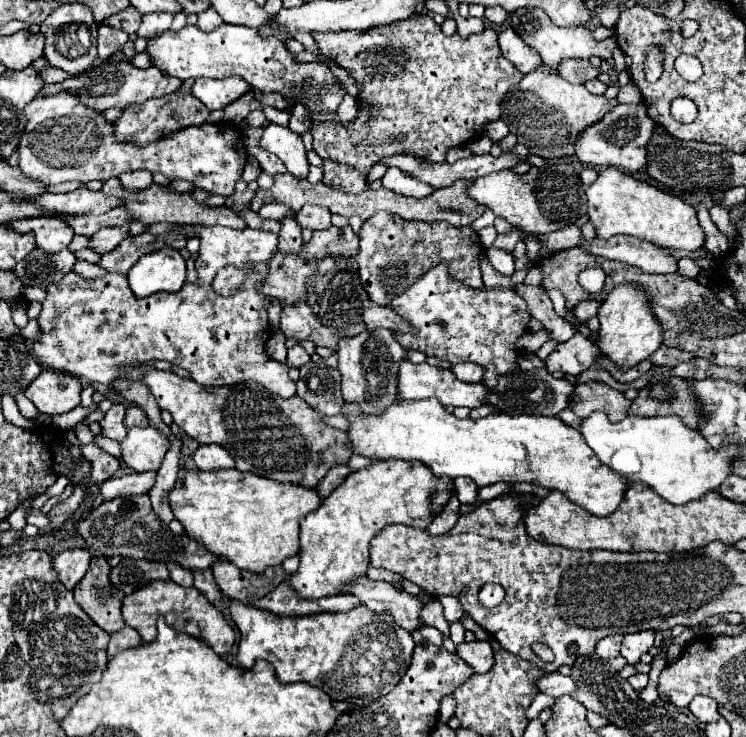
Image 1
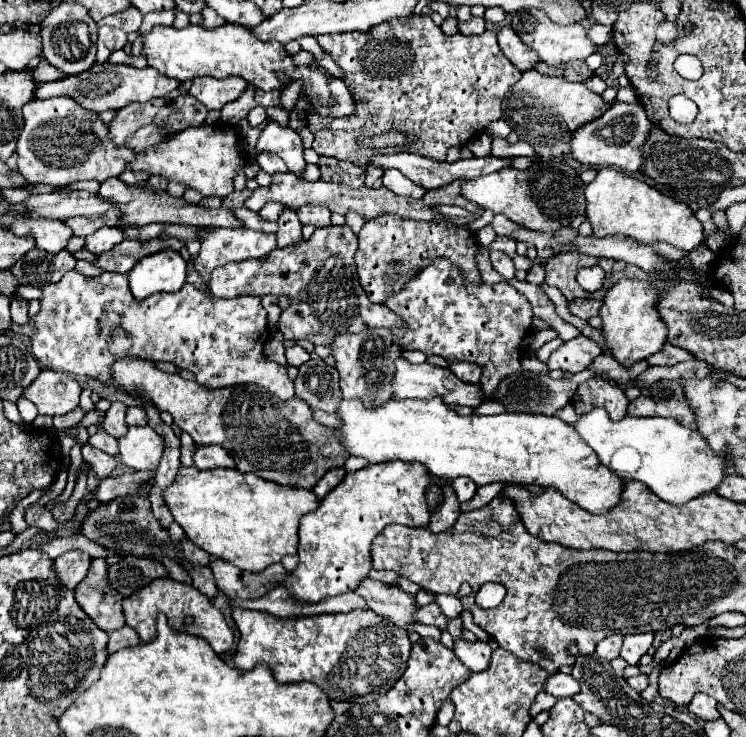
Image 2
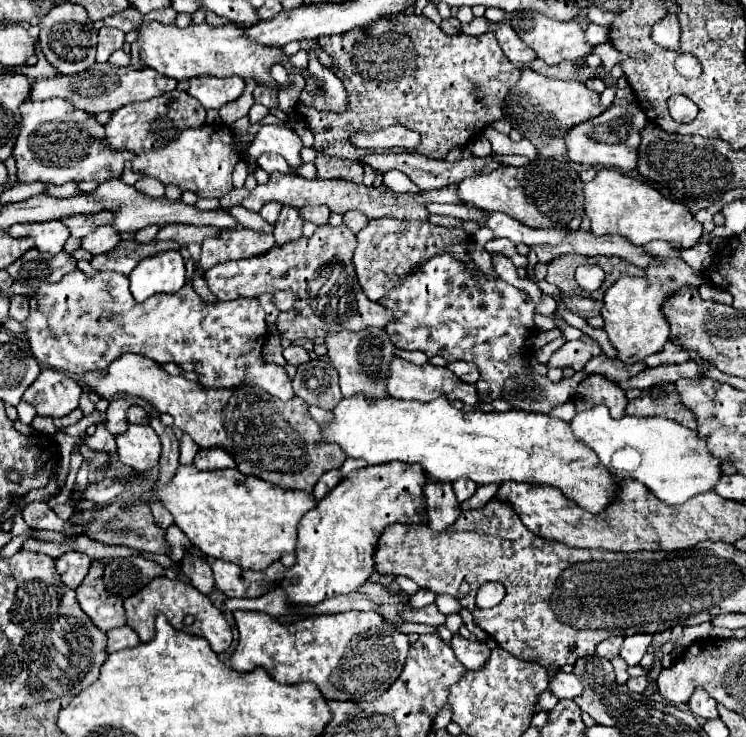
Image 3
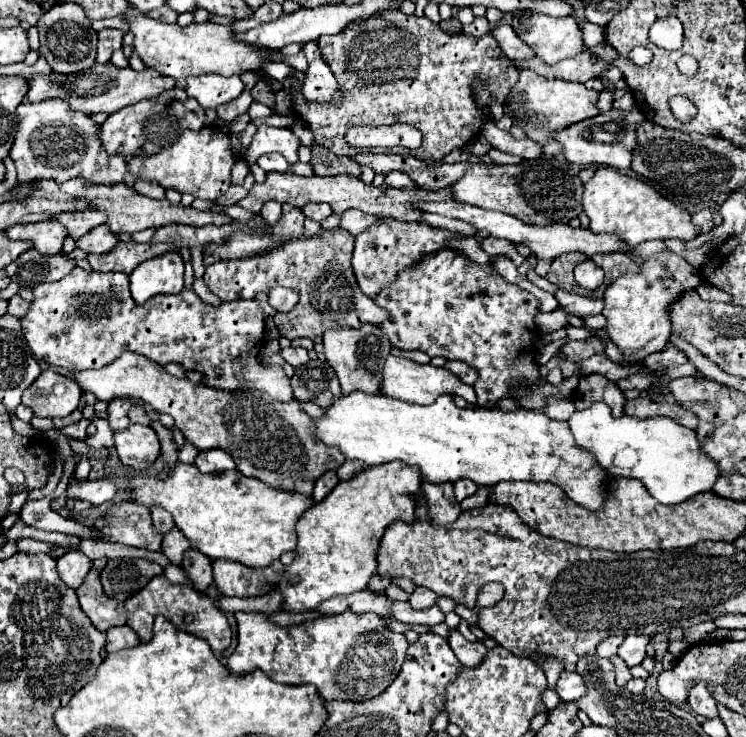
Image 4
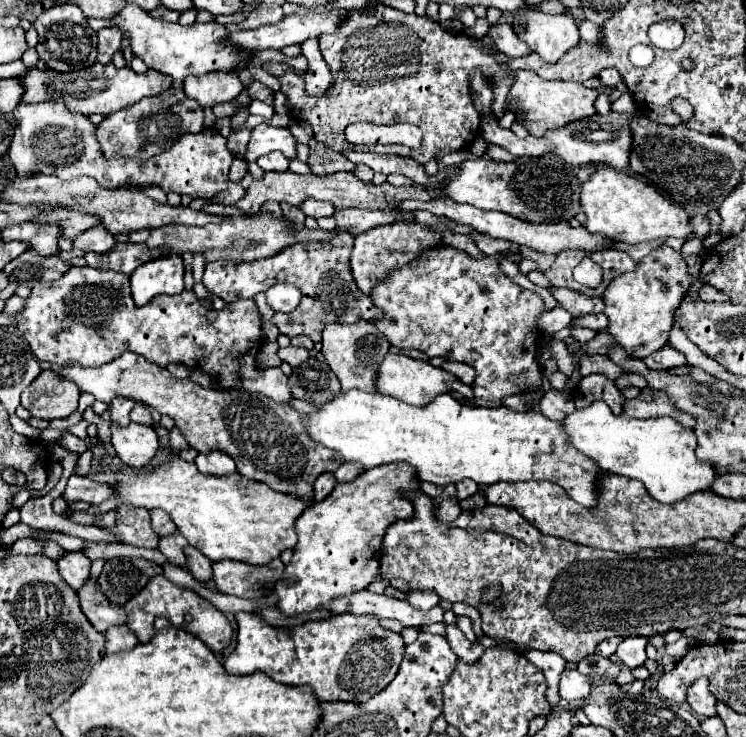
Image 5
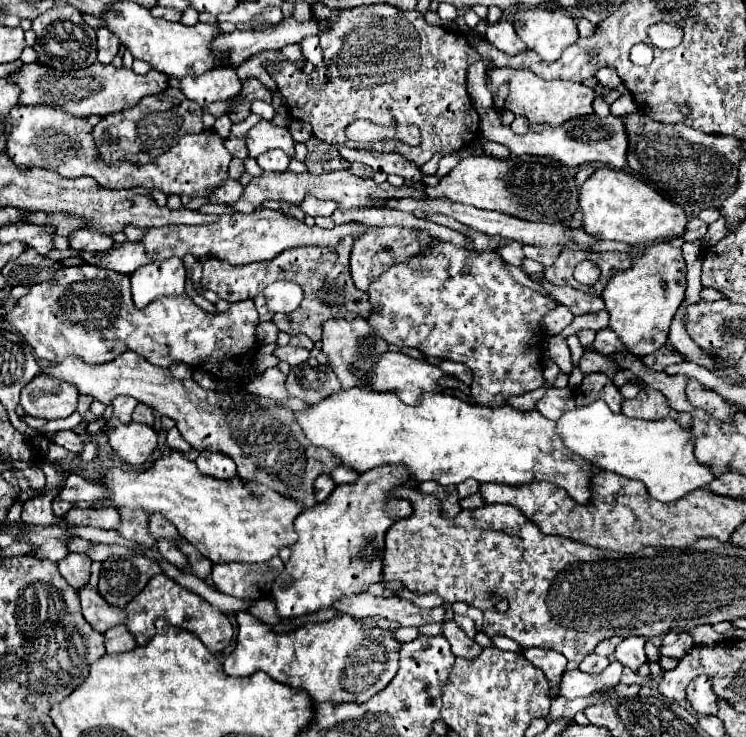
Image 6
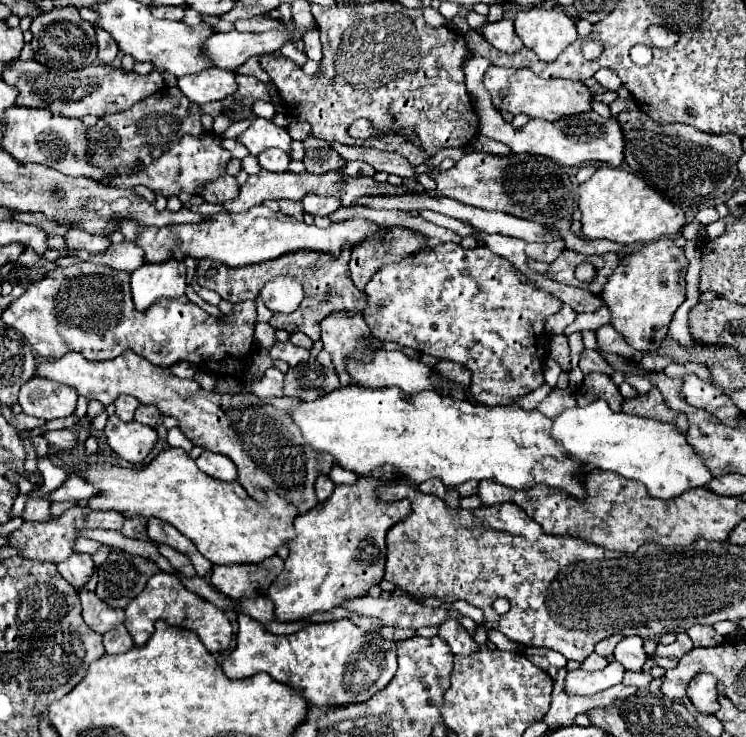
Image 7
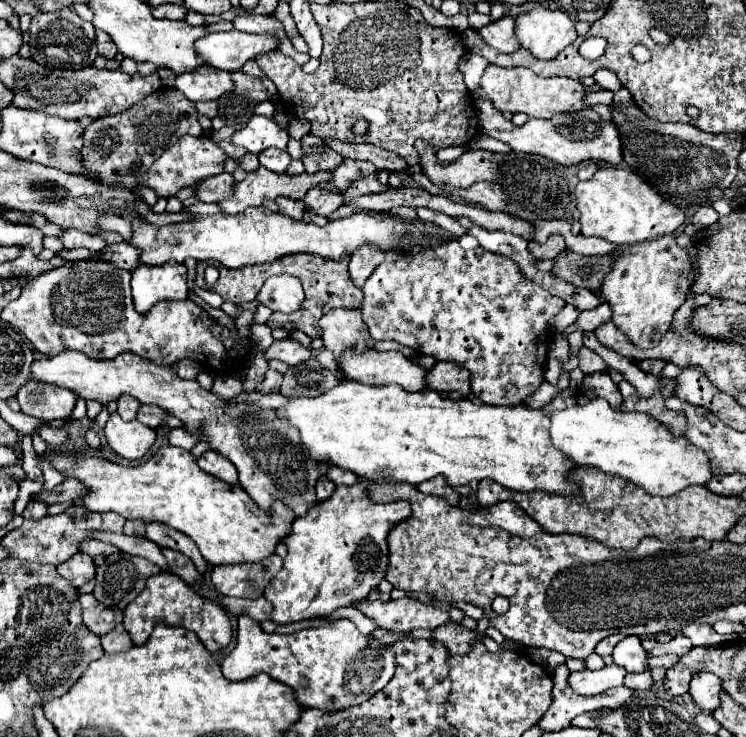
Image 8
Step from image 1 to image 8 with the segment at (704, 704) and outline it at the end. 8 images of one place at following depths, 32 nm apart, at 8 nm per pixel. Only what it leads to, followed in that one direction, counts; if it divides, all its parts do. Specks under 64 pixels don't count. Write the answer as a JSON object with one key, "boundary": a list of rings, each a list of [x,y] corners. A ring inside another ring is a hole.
{"boundary":[[[698,672],[692,676],[688,694],[702,712],[714,712],[720,706],[720,680],[710,672]]]}

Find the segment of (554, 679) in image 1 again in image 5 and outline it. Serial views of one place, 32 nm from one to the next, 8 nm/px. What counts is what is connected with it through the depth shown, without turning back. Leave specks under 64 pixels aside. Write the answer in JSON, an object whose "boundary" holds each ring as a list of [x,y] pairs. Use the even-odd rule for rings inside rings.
{"boundary":[[[564,670],[560,678],[560,698],[564,700],[580,700],[582,696],[588,696],[590,692],[590,680],[588,676],[582,676],[578,670]]]}

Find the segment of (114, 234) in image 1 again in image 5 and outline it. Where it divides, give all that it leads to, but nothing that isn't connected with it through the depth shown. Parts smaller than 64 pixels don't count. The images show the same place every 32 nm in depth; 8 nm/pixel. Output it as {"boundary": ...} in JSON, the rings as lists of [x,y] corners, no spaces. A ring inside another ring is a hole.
{"boundary":[[[104,226],[90,228],[88,232],[80,234],[74,240],[74,248],[80,248],[84,252],[96,252],[96,254],[110,252],[114,248],[114,244],[116,244],[116,238]]]}

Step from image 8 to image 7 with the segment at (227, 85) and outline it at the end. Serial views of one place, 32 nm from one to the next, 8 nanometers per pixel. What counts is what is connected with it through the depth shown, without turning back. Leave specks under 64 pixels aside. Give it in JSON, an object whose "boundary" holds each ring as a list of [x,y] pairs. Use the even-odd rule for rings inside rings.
{"boundary":[[[208,68],[194,76],[184,76],[178,80],[178,88],[184,96],[196,104],[206,104],[212,100],[224,100],[238,90],[236,74],[224,68]]]}

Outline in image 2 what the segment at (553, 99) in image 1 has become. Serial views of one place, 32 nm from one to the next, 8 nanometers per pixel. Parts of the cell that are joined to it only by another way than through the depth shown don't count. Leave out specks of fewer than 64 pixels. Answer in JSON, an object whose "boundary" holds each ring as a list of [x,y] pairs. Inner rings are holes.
{"boundary":[[[530,70],[530,72],[524,72],[522,79],[516,82],[504,96],[502,120],[518,134],[520,140],[534,146],[536,156],[554,158],[554,156],[568,154],[568,142],[572,138],[570,134],[574,134],[578,128],[582,128],[582,124],[588,124],[588,122],[600,118],[612,104],[614,102],[606,104],[602,96],[590,92],[584,84],[568,82],[560,76],[548,76],[538,70]],[[520,83],[522,83],[524,92],[520,92]],[[532,96],[536,96],[536,100],[540,100],[540,104]]]}

